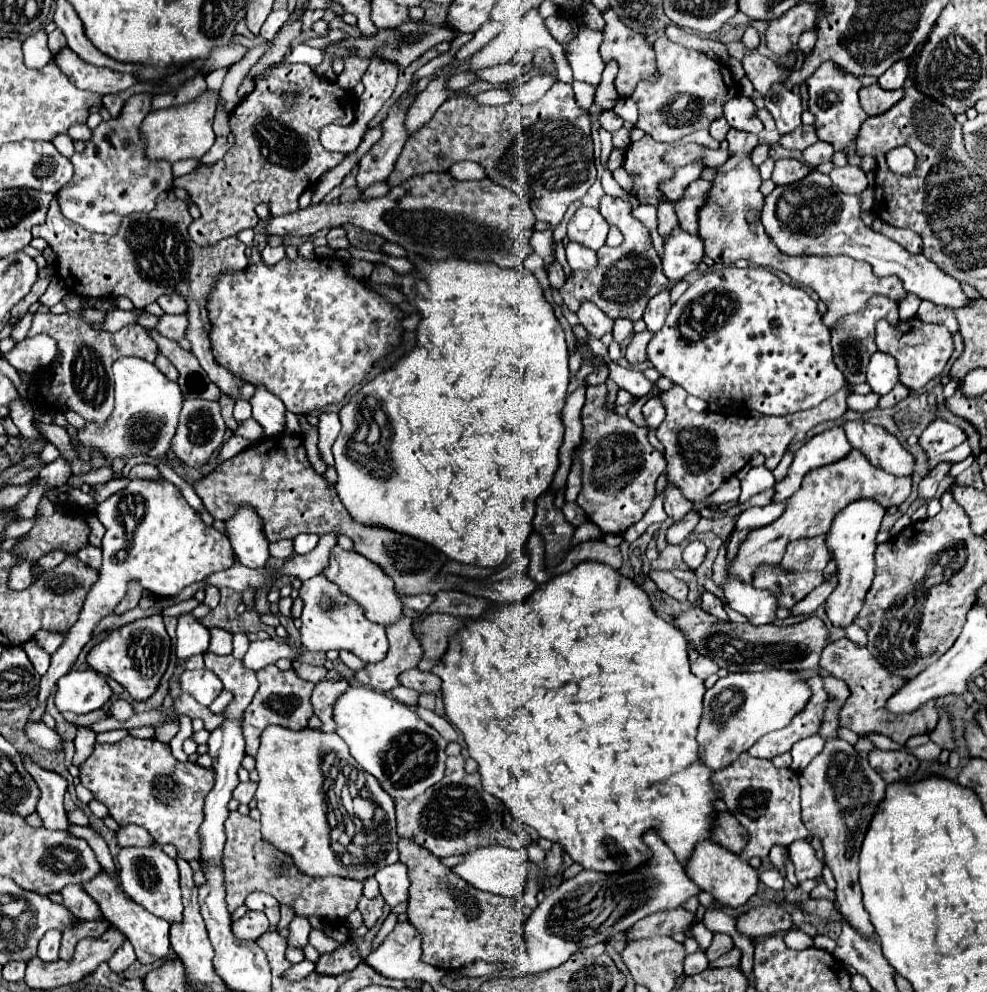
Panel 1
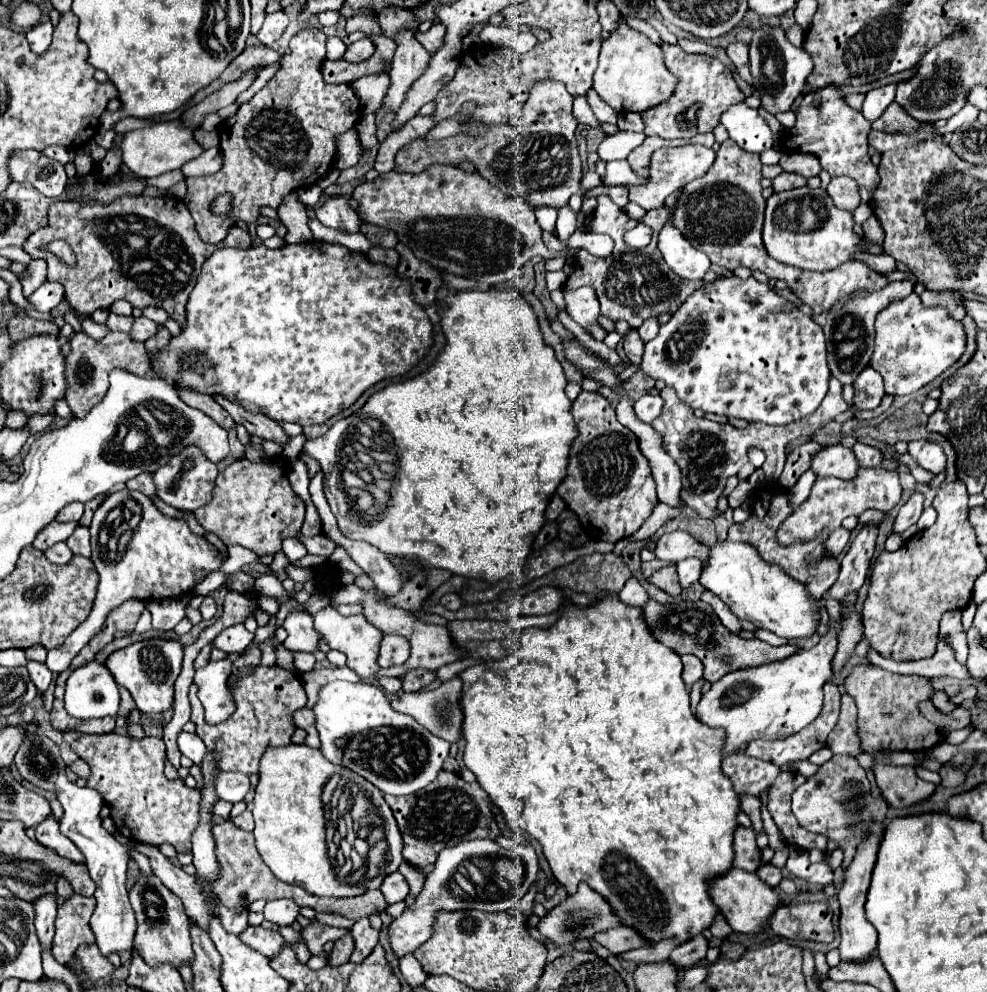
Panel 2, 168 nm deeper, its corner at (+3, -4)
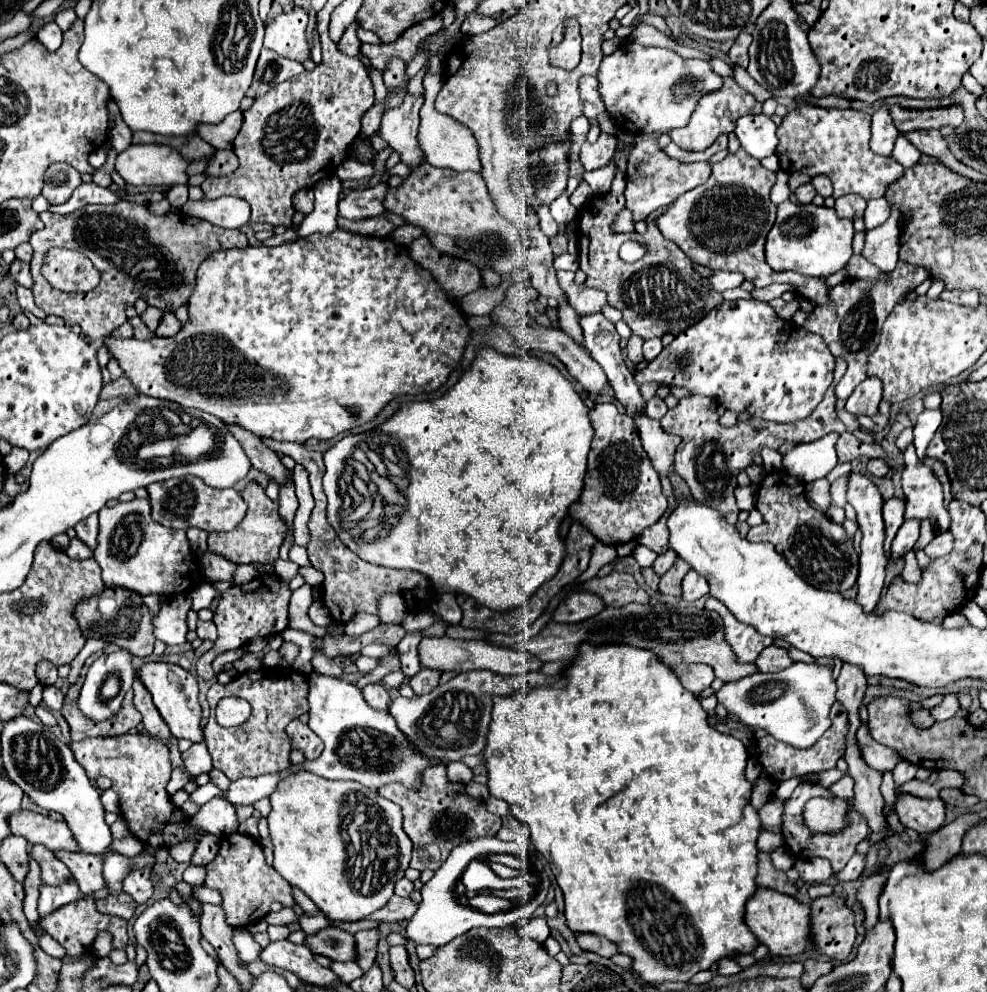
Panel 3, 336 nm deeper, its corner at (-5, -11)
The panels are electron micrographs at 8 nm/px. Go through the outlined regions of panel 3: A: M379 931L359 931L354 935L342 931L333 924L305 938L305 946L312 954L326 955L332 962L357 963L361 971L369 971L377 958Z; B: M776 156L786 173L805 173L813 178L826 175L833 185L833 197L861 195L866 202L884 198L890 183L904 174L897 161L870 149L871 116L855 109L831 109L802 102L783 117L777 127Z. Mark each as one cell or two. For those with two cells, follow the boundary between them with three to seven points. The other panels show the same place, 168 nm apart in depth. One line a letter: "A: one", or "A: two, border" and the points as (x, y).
A: two, border (353, 935), (354, 951), (357, 956), (354, 960)
B: one

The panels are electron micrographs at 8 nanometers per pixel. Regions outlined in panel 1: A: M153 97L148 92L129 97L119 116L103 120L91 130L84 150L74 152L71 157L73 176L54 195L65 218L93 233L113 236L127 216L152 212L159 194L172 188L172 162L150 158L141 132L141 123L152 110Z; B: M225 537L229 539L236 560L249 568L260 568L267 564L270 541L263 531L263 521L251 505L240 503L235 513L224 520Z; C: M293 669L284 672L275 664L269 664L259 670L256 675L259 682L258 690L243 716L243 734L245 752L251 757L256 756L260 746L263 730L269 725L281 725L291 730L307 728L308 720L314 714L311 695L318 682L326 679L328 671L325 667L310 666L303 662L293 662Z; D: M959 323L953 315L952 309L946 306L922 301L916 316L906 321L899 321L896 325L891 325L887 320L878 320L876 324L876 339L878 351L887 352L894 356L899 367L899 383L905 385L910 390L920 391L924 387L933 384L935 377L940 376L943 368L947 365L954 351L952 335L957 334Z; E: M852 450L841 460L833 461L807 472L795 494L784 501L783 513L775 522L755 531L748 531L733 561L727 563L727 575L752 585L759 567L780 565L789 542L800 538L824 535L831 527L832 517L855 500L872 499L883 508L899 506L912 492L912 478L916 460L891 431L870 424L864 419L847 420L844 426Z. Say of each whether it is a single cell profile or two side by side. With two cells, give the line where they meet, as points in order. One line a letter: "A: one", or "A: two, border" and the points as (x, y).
A: one
B: one
C: two, border (293, 668), (301, 677), (316, 684)
D: two, border (914, 318), (920, 322), (940, 323), (951, 335)
E: two, border (852, 448), (856, 447), (874, 465), (881, 467), (892, 475), (907, 475), (909, 477)

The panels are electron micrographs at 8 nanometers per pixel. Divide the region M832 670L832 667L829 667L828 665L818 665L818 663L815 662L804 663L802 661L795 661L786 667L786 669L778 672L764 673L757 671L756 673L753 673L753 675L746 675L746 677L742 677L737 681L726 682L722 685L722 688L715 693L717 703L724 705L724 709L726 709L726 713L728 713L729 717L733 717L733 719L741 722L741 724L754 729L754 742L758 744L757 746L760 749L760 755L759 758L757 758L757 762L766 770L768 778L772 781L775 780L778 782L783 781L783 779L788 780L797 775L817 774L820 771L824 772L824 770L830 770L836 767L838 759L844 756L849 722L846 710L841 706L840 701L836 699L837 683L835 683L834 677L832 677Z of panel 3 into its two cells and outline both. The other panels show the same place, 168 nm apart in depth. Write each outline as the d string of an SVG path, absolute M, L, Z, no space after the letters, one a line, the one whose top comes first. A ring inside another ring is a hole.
M795 661L786 669L778 672L764 673L757 671L753 675L746 675L746 677L742 677L737 681L726 682L715 693L715 697L717 703L724 705L728 716L733 717L741 724L753 729L763 729L773 739L782 741L792 747L809 749L832 725L829 715L832 704L837 701L837 683L835 683L834 677L832 677L832 670L832 667L828 665Z
M838 700L832 704L829 716L832 721L831 727L829 727L828 731L825 731L824 735L822 735L812 747L809 747L809 749L792 747L782 741L773 739L772 736L766 731L763 731L763 729L754 729L754 742L758 744L757 746L760 749L757 762L766 770L769 779L778 782L783 781L783 779L788 780L797 775L817 774L820 771L824 772L824 770L830 770L836 767L838 759L845 754L849 722L847 712Z

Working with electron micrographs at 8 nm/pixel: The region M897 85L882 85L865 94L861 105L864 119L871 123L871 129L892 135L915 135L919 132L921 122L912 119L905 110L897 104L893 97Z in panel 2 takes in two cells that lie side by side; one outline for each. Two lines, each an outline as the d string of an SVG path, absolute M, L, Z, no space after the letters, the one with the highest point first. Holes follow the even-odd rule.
M890 84L888 86L882 85L870 90L865 94L865 99L861 105L861 113L864 115L864 119L869 123L875 123L880 119L880 116L884 115L886 108L892 104L895 100L897 85Z
M892 102L879 120L871 123L871 129L892 135L915 135L919 132L921 122L912 119L897 102Z

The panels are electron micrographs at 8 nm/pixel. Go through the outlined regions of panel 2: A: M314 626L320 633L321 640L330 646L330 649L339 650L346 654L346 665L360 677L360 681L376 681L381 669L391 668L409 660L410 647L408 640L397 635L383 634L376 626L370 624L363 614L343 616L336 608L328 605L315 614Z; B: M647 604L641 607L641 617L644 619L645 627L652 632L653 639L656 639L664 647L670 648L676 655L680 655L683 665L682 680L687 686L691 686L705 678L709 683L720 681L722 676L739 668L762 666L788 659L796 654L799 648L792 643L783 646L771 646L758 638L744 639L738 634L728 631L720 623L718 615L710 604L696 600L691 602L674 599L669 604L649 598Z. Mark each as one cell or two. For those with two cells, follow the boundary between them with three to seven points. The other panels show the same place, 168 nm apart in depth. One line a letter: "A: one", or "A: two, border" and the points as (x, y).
A: two, border (383, 634), (380, 637), (379, 649), (376, 652), (376, 663), (381, 668)
B: two, border (680, 656), (686, 653), (695, 655), (701, 661), (703, 677)

